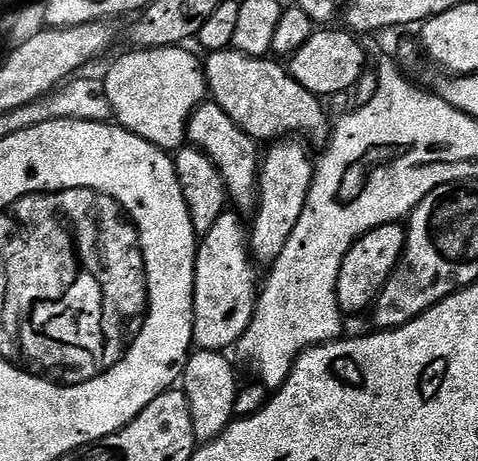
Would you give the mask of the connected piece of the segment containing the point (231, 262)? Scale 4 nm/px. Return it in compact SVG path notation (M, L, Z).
M226 210L226 212L216 220L215 226L211 226L211 230L207 230L207 234L200 237L197 246L197 257L195 258L195 286L193 287L193 343L203 352L225 352L236 346L236 344L241 341L241 335L249 328L249 323L253 317L253 311L257 309L259 276L257 280L256 270L258 271L258 269L255 267L255 261L249 249L249 237L247 235L246 225L245 228L241 225L241 220L236 214L238 215L236 211Z

